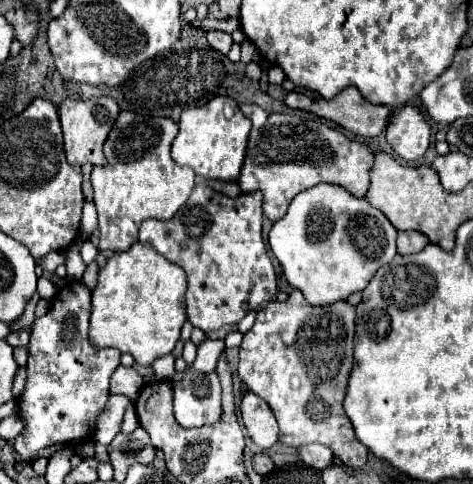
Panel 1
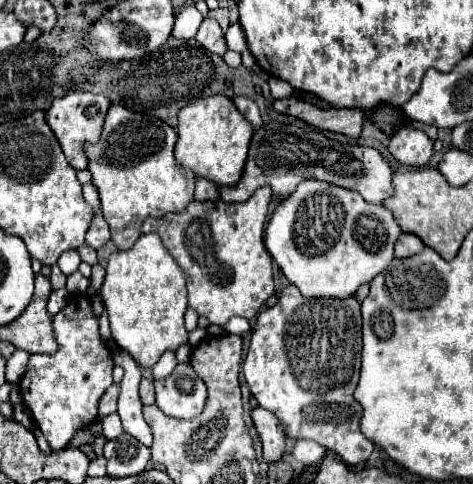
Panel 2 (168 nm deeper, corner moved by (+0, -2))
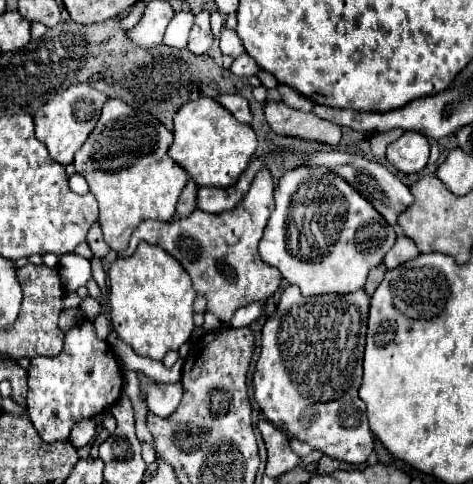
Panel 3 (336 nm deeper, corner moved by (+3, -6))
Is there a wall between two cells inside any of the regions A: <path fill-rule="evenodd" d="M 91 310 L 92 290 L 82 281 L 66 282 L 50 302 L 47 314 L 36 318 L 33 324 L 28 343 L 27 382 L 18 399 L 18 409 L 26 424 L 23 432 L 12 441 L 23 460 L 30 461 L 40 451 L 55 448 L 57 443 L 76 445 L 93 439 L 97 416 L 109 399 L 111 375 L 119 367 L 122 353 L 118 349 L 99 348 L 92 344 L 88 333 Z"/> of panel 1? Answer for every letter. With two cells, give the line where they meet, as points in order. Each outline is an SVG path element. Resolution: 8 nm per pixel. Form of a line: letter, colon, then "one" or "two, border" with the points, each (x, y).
A: one

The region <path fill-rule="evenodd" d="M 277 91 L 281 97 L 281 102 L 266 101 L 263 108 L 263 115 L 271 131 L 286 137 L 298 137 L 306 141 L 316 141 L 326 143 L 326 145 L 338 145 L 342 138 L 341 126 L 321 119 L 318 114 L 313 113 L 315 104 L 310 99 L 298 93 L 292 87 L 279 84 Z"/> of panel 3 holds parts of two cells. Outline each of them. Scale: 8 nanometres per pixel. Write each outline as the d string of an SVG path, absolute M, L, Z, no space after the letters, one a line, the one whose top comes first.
M279 84L277 91L281 97L281 102L287 103L292 109L313 112L315 104L292 87Z
M266 101L263 115L271 131L286 137L338 145L342 138L341 126L321 119L318 114L292 109L287 103Z

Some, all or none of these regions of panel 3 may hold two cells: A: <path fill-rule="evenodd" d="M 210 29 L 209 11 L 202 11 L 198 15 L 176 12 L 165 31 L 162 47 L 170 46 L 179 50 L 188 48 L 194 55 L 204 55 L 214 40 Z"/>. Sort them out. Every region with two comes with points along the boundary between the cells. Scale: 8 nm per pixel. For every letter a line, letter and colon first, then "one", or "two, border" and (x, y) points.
A: two, border (194, 15), (188, 33), (187, 47)

